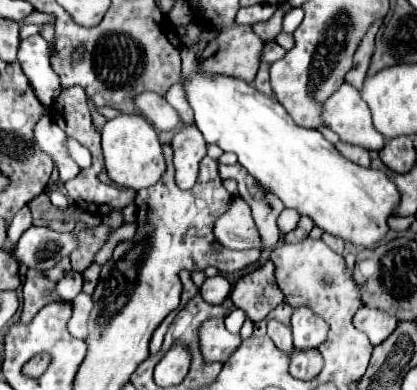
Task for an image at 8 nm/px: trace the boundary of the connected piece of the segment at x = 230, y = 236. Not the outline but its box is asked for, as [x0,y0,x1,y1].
[214,197,262,249]

